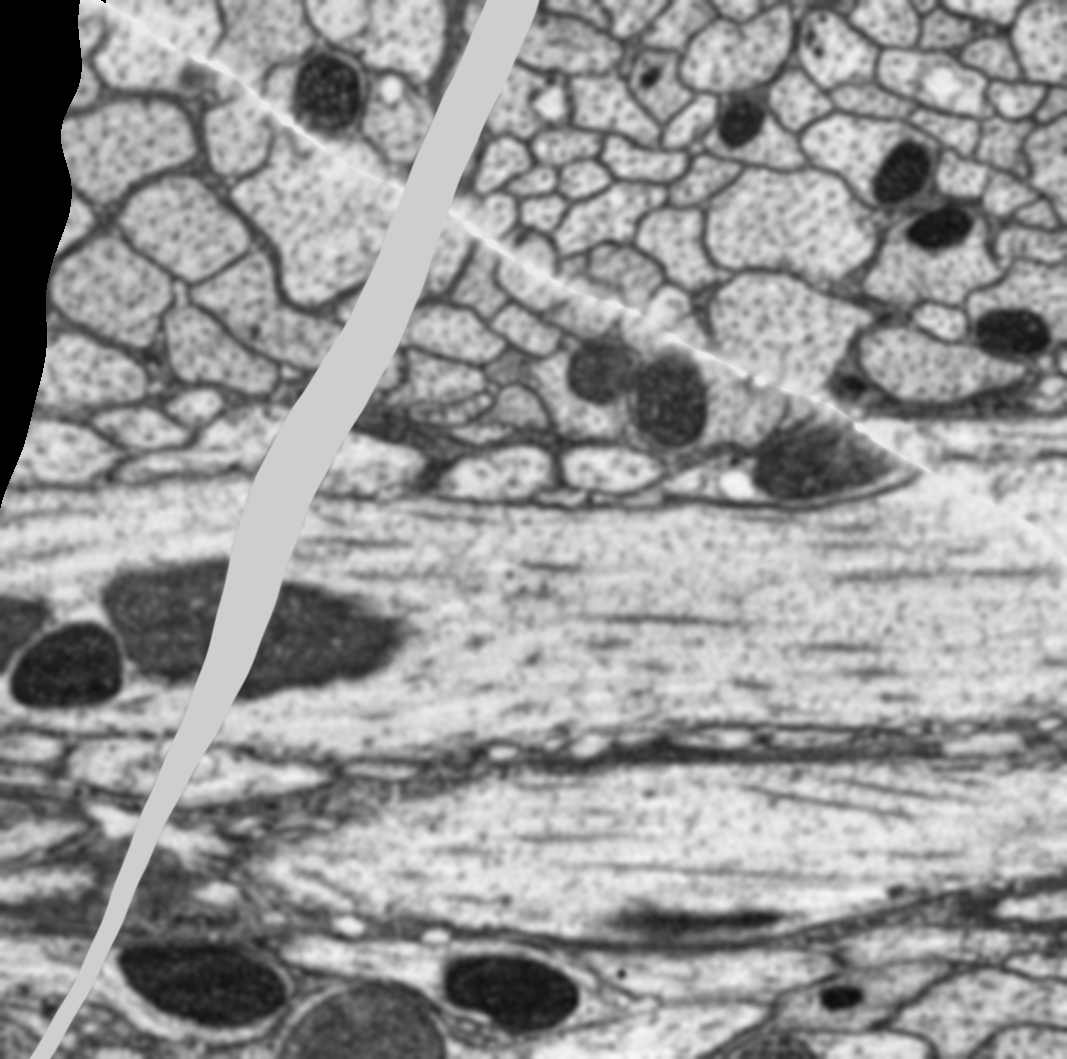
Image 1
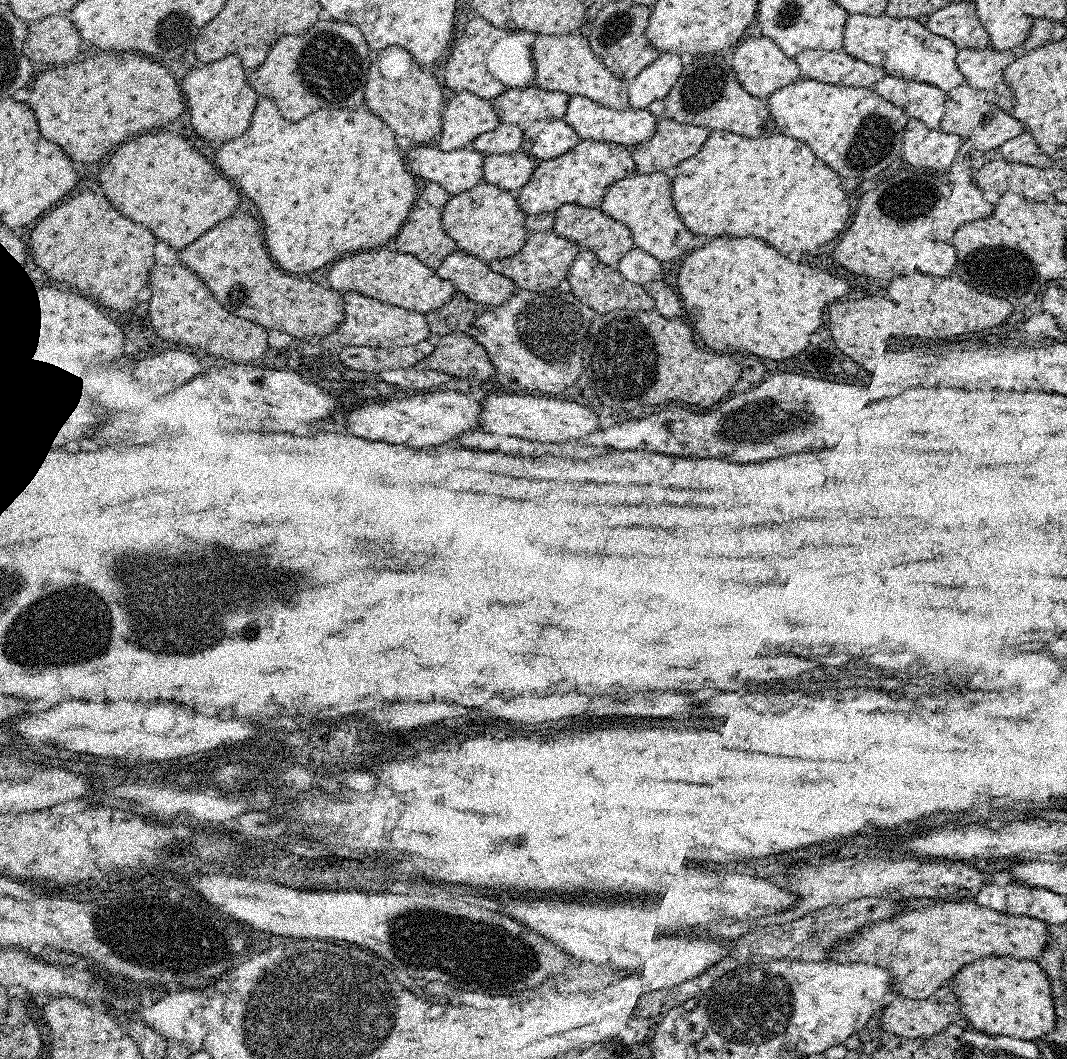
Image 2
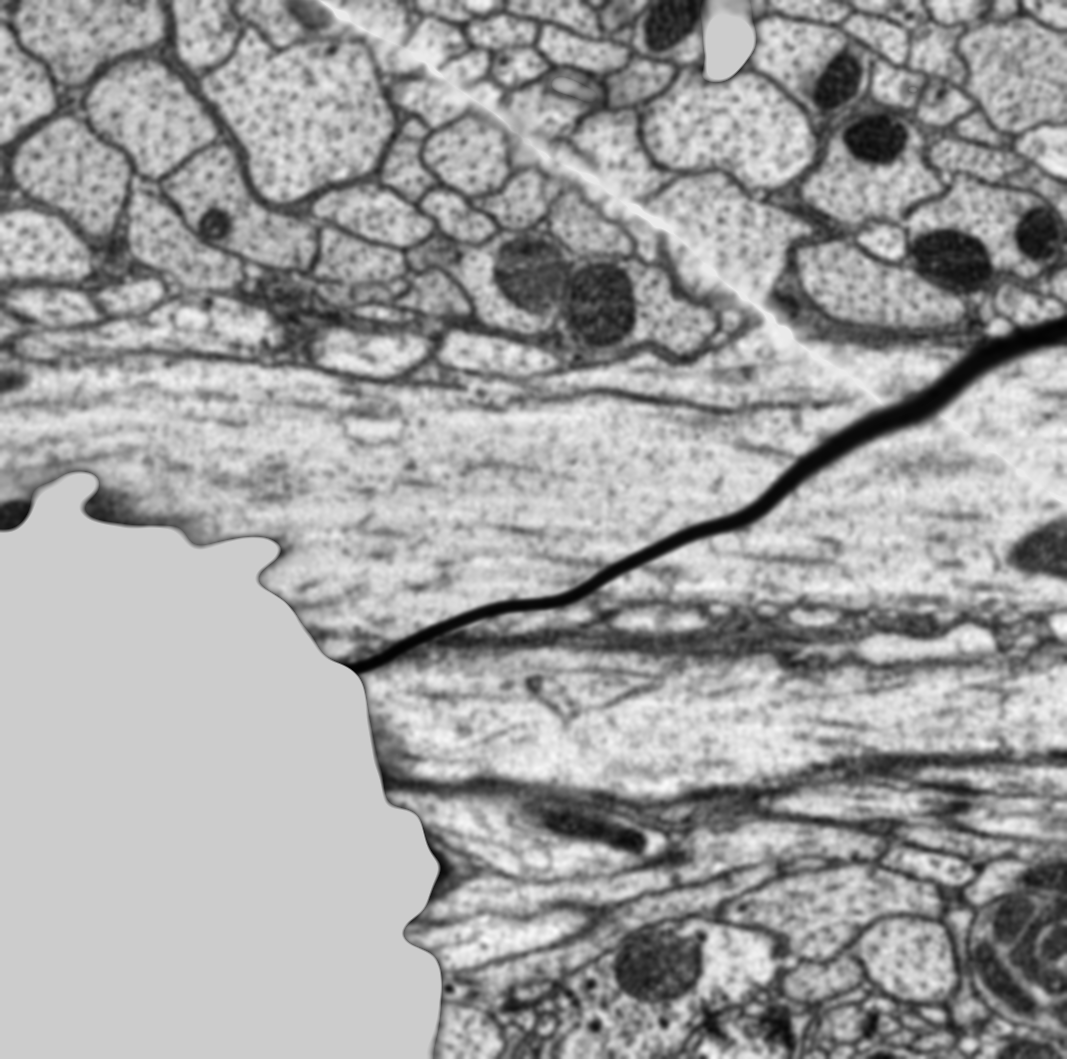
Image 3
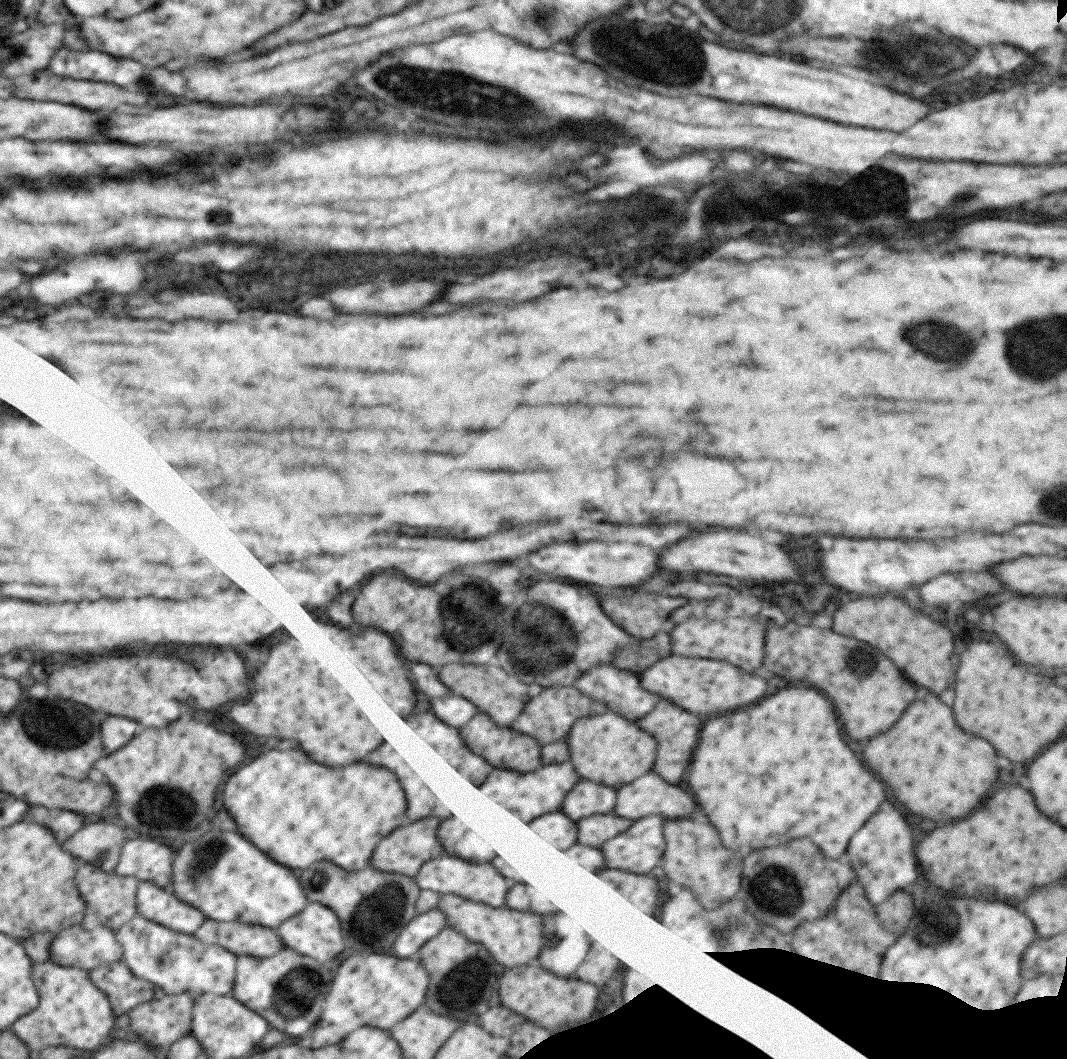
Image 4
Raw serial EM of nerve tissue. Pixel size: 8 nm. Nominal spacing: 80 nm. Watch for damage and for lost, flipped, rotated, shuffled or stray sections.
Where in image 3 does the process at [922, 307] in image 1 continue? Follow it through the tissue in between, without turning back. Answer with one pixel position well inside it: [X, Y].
[883, 241]

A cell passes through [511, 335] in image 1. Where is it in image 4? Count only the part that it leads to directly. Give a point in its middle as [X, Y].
[618, 692]

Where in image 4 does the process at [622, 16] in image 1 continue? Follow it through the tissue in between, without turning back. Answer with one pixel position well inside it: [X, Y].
[469, 1047]

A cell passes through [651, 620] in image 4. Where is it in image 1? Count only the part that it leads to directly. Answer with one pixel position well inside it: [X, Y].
[517, 405]

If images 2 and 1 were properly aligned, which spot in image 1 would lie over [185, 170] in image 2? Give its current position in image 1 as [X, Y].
[205, 211]

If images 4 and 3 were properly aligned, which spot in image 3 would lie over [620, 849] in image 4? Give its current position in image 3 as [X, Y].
[454, 44]

